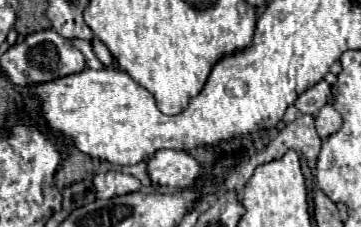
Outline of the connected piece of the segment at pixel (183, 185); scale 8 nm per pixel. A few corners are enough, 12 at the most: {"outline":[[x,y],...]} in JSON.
{"outline":[[161,149],[147,161],[157,187],[187,189],[203,165],[185,151]]}

